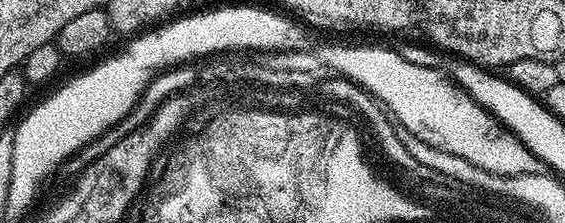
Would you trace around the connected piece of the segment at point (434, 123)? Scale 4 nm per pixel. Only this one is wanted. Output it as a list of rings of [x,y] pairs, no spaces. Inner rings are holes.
[[[322,47],[319,51],[314,50],[269,51],[265,55],[256,53],[252,56],[252,63],[258,69],[268,66],[270,69],[288,69],[289,72],[305,72],[310,75],[350,80],[365,88],[393,116],[397,126],[408,129],[408,133],[420,137],[420,141],[432,145],[432,149],[444,149],[444,153],[464,157],[464,161],[472,161],[472,165],[480,165],[484,169],[494,167],[494,159],[486,159],[486,151],[482,151],[482,143],[486,143],[486,139],[482,139],[482,123],[486,123],[486,119],[482,119],[482,113],[485,108],[465,89],[458,86],[449,74],[441,75],[441,70],[413,64],[406,61],[397,50],[389,51],[386,47]]]

